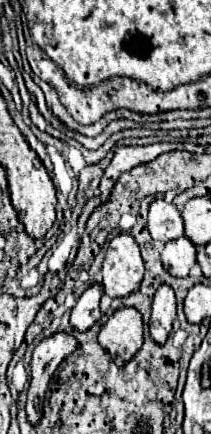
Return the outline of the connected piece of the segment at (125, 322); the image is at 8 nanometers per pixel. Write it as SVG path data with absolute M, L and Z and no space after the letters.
M135 308L117 310L99 332L99 344L123 368L143 344L143 320Z

